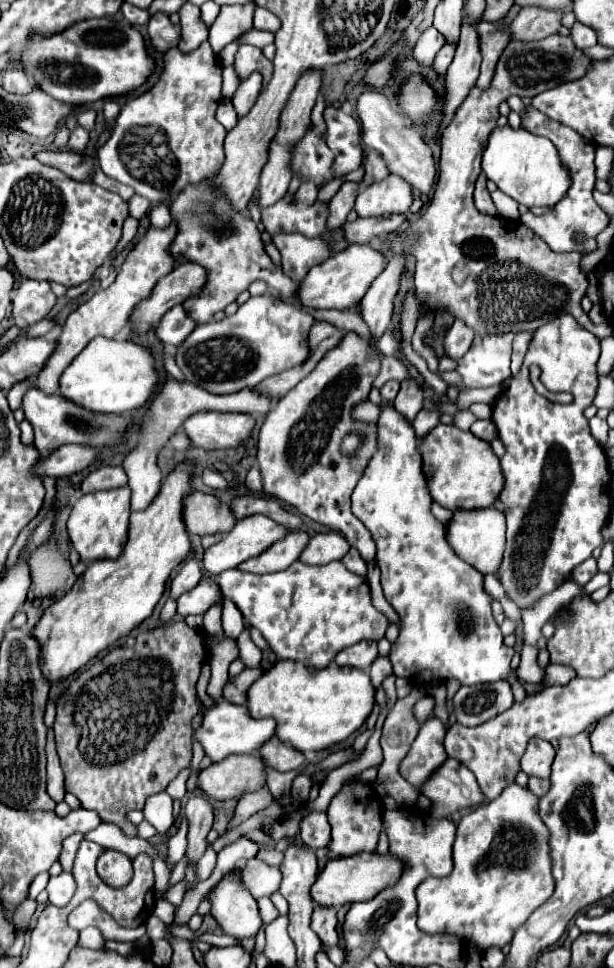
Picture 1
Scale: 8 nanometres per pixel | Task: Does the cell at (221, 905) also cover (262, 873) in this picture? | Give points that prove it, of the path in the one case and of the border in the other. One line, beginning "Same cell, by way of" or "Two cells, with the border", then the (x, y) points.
Two cells, with the border (239, 871), (240, 882), (248, 889), (248, 892), (250, 892), (250, 894), (255, 899), (257, 899)

